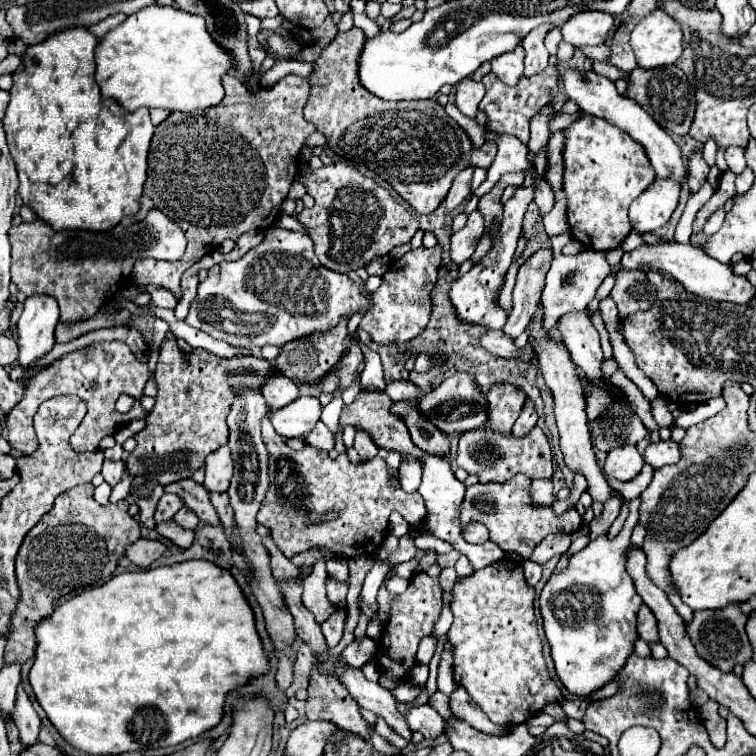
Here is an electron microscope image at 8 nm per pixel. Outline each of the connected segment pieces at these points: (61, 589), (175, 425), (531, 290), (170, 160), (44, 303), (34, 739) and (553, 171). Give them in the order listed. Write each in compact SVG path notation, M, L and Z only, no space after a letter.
M81 484L63 492L51 512L25 536L17 554L17 584L21 596L5 636L5 664L23 664L29 660L35 652L35 622L47 618L61 600L107 582L117 562L125 556L127 546L141 538L137 520L127 512L129 502L119 500L117 504L101 506L93 500L93 490L93 484Z
M167 332L154 373L157 384L155 408L147 418L145 430L135 436L137 448L127 458L129 474L151 476L161 486L191 478L213 450L227 444L227 416L237 398L237 384L239 388L261 388L265 380L275 374L275 366L265 358L219 358L203 348L193 350L191 368L183 368L183 352L179 350L176 339L172 332Z
M541 248L531 258L519 266L517 284L513 288L513 310L509 320L503 328L511 338L517 338L521 332L527 330L529 322L533 320L535 312L541 306L541 292L545 286L545 276L551 268L553 250Z
M229 74L223 78L225 100L215 108L203 112L179 114L173 112L165 122L155 128L151 150L149 150L149 172L145 182L145 194L151 198L155 208L165 212L175 220L187 236L185 256L177 262L161 260L141 260L133 268L135 284L155 284L165 286L181 298L181 276L205 254L213 252L223 240L237 240L241 234L251 230L267 230L279 218L281 204L287 198L287 192L299 172L299 152L305 146L307 138L317 130L315 124L303 118L303 108L309 100L311 86L305 78L285 76L271 88L261 88L259 92L249 92L241 78Z
M33 294L25 300L21 318L17 322L19 334L19 364L33 366L33 362L55 346L55 326L59 322L59 304L49 294Z
M19 686L19 696L15 704L15 726L19 728L19 738L21 738L23 748L39 744L41 720L29 702L29 696L23 692L21 686Z
M555 132L547 144L547 170L545 180L549 182L553 192L561 190L561 176L563 176L563 132Z

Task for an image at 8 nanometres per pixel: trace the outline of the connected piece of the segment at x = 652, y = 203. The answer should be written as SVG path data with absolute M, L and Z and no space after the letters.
M655 180L629 208L629 220L635 232L655 232L671 218L677 200L679 184L675 180Z

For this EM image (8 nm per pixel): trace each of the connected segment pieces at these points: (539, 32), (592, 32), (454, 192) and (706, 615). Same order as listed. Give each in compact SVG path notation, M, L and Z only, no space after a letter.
M535 28L535 32L529 32L523 38L523 48L525 48L525 76L535 76L547 68L549 52L543 44L545 34L551 28Z
M579 12L567 24L563 24L561 34L563 34L563 40L573 44L575 48L579 48L579 46L599 46L599 44L605 44L611 28L613 28L613 16L611 14L607 14L607 12Z
M465 168L463 172L457 174L457 178L445 198L447 214L451 214L459 204L463 204L471 196L471 176L473 176L473 168Z
M727 604L721 610L693 612L693 618L685 628L697 654L705 662L719 668L721 672L733 672L735 666L745 666L753 658L753 650L751 650L751 644L745 632L745 622L747 622L747 614L743 614L737 604Z

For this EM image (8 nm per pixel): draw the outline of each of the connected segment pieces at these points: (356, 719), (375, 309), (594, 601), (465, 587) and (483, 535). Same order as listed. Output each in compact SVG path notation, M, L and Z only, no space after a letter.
M313 668L305 714L309 720L335 722L345 732L371 742L373 726L365 722L359 712L359 704L349 696L345 686L329 670L321 674L317 672L317 668Z
M441 246L409 250L403 258L389 264L383 284L371 294L371 308L361 320L359 328L365 330L377 344L405 344L425 332L431 318L431 290L437 280L437 270L441 264Z
M639 498L631 500L629 516L627 516L621 532L615 538L609 538L607 534L603 534L603 536L591 540L583 550L571 554L567 568L561 572L553 572L539 596L543 628L545 628L549 646L551 646L551 656L555 662L557 676L563 682L563 686L569 690L569 694L579 696L579 698L587 698L595 690L599 690L607 682L611 682L621 672L627 658L633 654L635 640L639 638L637 636L637 612L639 612L643 600L639 598L635 584L625 570L627 556L629 556L627 546L631 544L631 530L637 524L637 516L639 516L637 510L639 510Z
M507 558L499 560L497 564L475 570L469 578L457 582L453 588L451 610L455 622L451 626L451 632L447 634L447 640L453 646L453 678L471 694L471 698L491 718L491 722L499 726L523 724L531 716L535 716L545 704L557 702L563 696L551 680L541 654L541 638L537 634L533 600L535 588L527 586L523 566Z
M473 524L467 528L467 532L463 532L463 538L471 544L483 544L489 540L489 532L481 524Z

